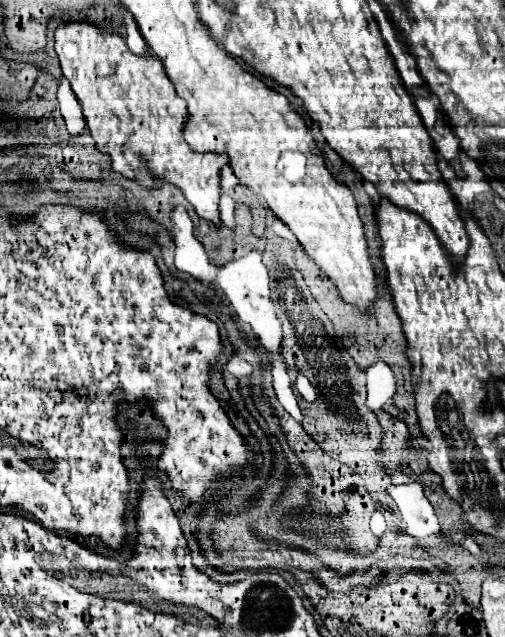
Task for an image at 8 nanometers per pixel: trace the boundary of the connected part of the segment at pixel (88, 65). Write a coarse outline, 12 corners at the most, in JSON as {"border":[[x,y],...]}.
{"border":[[88,20],[54,32],[112,168],[136,156],[220,226],[222,152],[182,138],[160,58]]}

